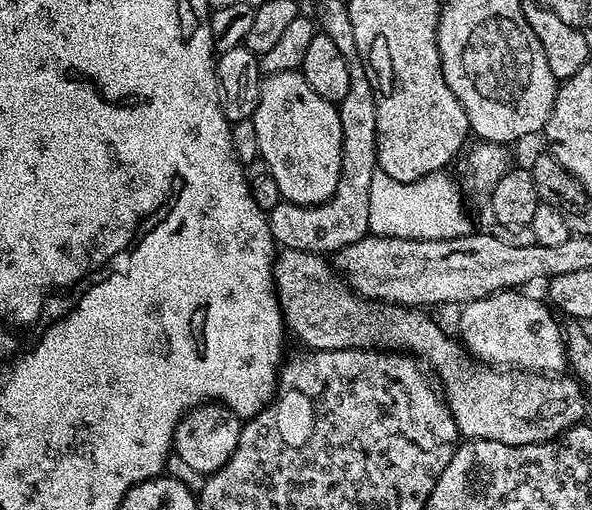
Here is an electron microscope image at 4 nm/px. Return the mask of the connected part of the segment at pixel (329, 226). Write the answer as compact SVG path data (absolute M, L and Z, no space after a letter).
M377 131L346 134L341 140L341 175L335 192L317 206L300 206L284 200L278 202L277 207L267 214L274 243L287 250L329 256L366 237L373 207L373 180L378 174Z

